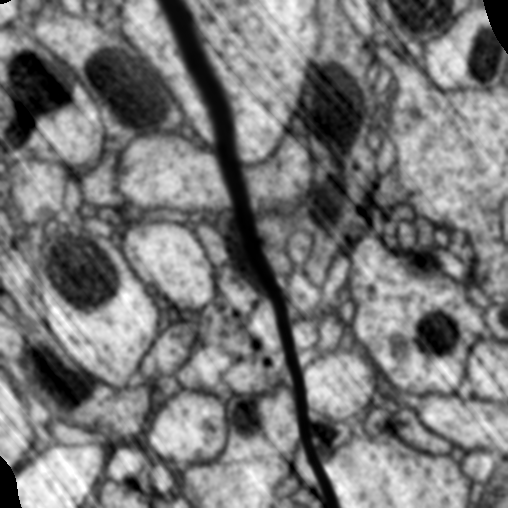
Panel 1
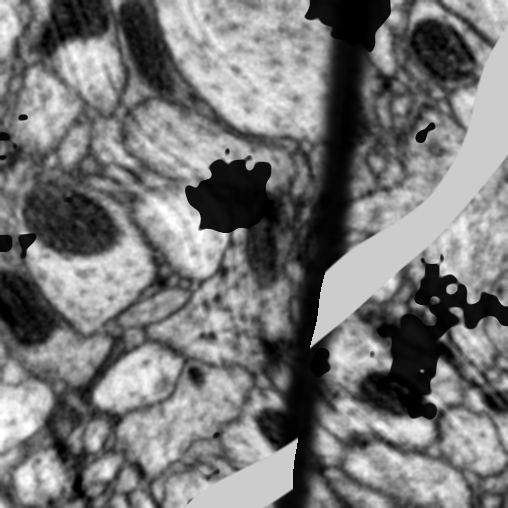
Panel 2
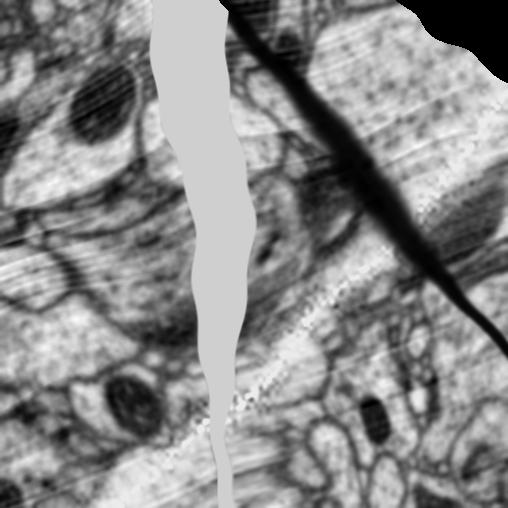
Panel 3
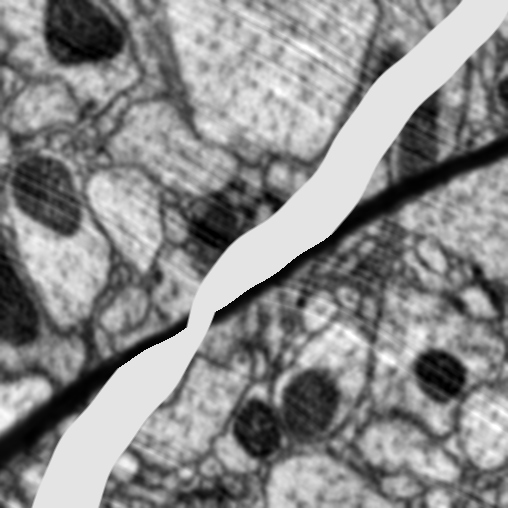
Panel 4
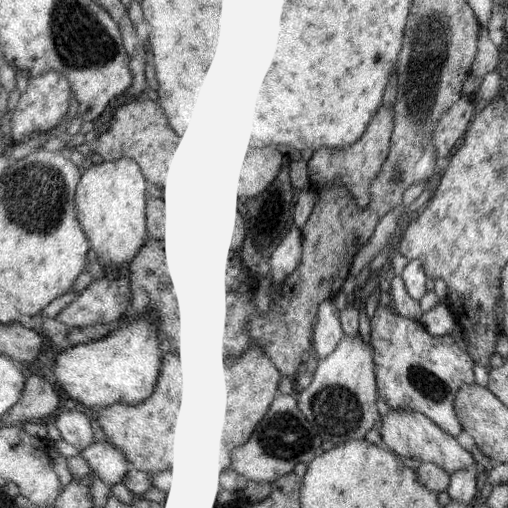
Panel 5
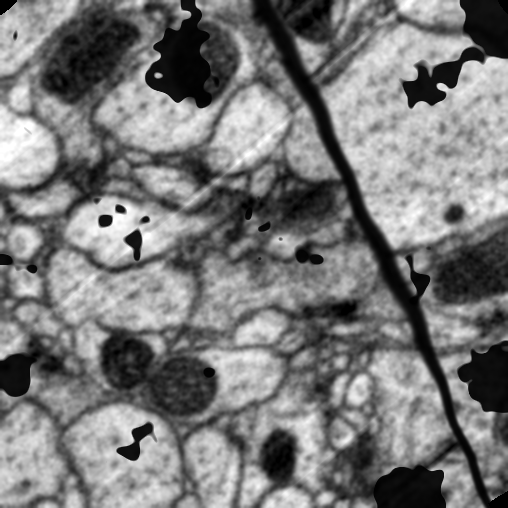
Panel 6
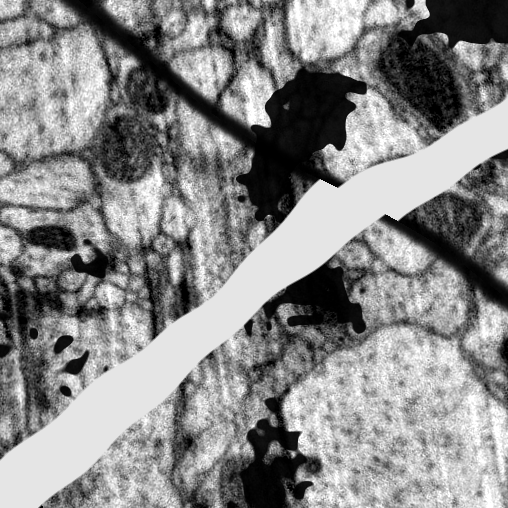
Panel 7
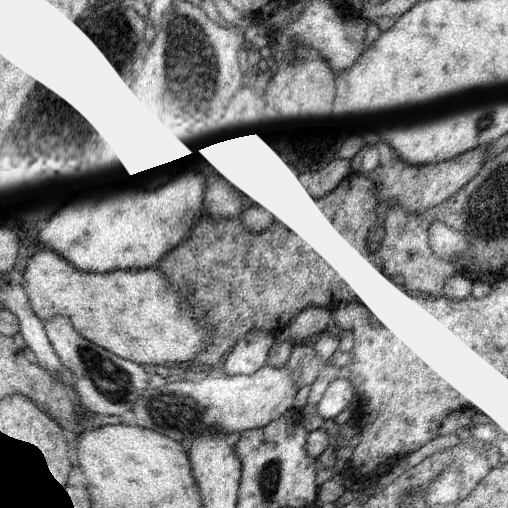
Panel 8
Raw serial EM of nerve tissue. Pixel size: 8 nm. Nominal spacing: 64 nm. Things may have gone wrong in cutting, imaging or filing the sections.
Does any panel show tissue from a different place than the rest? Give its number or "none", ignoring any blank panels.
none

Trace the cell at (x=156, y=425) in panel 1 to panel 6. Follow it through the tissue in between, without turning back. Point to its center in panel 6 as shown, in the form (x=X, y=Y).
(x=116, y=233)

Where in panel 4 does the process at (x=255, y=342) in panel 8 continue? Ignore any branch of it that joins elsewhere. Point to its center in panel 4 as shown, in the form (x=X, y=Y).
(x=318, y=309)

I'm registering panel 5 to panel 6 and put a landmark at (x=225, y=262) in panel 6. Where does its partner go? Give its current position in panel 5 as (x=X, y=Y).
(x=259, y=311)

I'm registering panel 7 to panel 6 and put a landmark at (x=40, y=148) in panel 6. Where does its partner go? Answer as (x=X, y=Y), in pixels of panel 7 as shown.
(x=330, y=38)

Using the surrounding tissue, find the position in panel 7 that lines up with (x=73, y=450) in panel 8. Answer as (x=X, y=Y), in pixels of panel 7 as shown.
(x=76, y=32)

